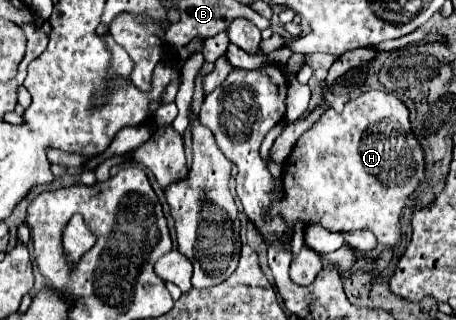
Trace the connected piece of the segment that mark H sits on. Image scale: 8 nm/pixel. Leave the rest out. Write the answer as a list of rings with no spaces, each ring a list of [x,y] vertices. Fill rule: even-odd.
[[[371,90],[355,100],[349,100],[343,112],[327,108],[311,126],[311,130],[307,130],[297,140],[283,168],[283,186],[287,200],[277,202],[273,210],[285,218],[291,230],[297,220],[303,220],[305,224],[317,222],[331,232],[371,230],[381,246],[395,246],[401,238],[399,216],[403,202],[417,190],[423,178],[423,148],[413,136],[407,106],[399,98],[395,98],[395,94],[389,94],[385,90]]]

